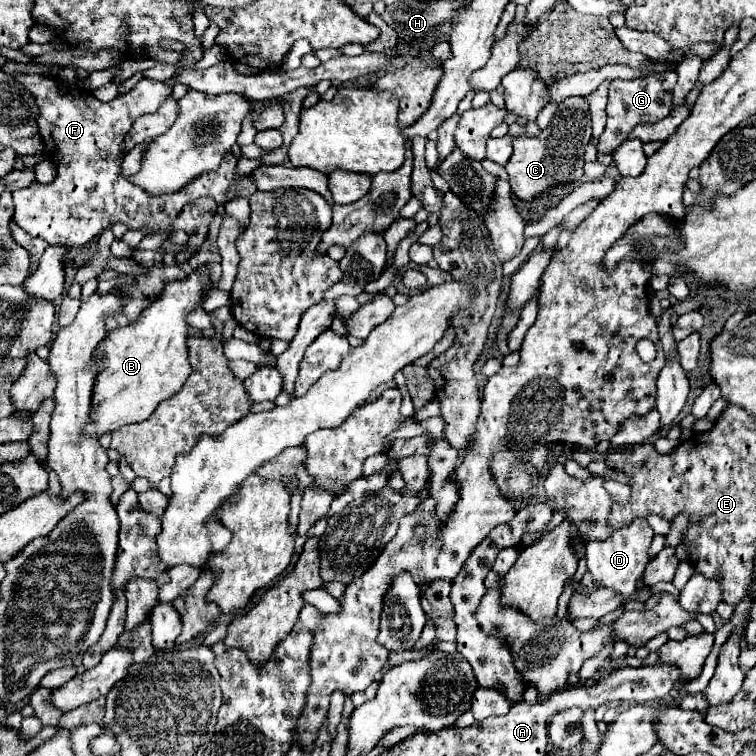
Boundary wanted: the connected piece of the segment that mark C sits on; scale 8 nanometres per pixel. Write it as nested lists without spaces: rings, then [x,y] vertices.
[[[569,97],[561,101],[557,113],[551,119],[551,137],[515,137],[513,155],[505,169],[509,173],[509,185],[519,201],[533,201],[547,189],[563,183],[583,179],[583,153],[591,141],[591,115],[583,97]]]

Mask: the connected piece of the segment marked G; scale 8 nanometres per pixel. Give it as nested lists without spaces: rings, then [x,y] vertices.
[[[665,71],[665,73],[653,73],[645,77],[637,77],[631,81],[615,79],[609,85],[609,103],[607,103],[607,125],[605,131],[599,137],[597,151],[599,153],[611,153],[615,145],[621,145],[631,129],[639,123],[655,123],[665,119],[671,109],[673,109],[673,87],[677,83],[677,73],[675,71]]]

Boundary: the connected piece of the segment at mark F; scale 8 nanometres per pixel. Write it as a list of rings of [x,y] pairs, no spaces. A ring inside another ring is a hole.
[[[17,73],[15,79],[35,97],[35,105],[39,107],[37,127],[47,147],[45,155],[57,169],[57,175],[49,185],[31,183],[29,187],[13,193],[13,221],[31,237],[41,237],[49,245],[83,247],[105,229],[111,229],[115,223],[125,223],[129,229],[147,227],[149,233],[157,233],[159,227],[155,227],[155,217],[163,215],[171,227],[185,203],[191,203],[201,195],[209,195],[217,203],[225,203],[227,189],[235,183],[235,179],[239,179],[235,173],[237,157],[233,151],[225,153],[217,171],[203,173],[187,183],[179,193],[165,193],[163,197],[147,193],[123,175],[121,145],[125,135],[141,115],[155,111],[163,97],[171,93],[171,87],[161,81],[143,77],[131,91],[115,97],[109,103],[103,103],[95,99],[91,91],[81,87],[69,89],[53,77]]]

